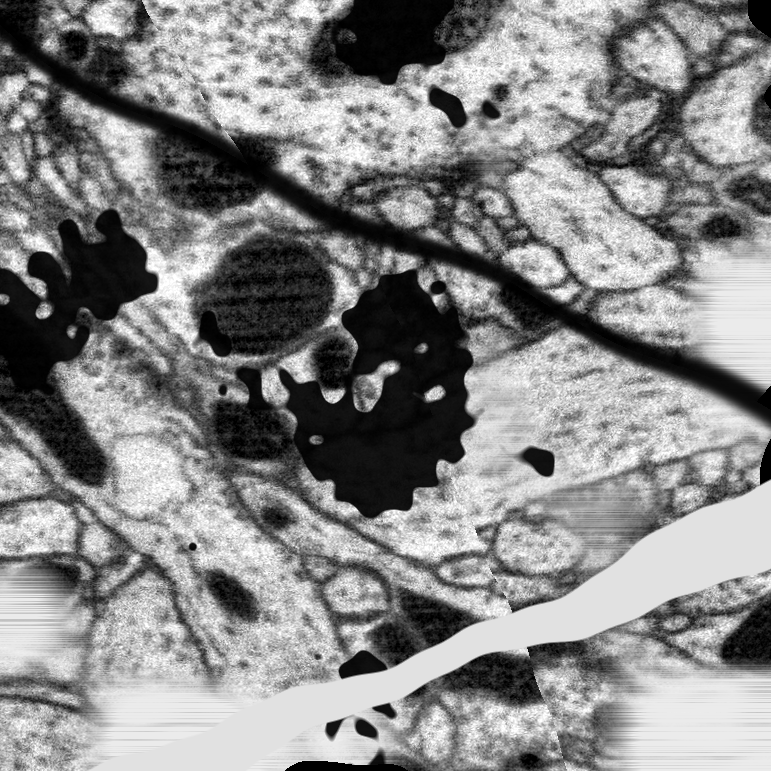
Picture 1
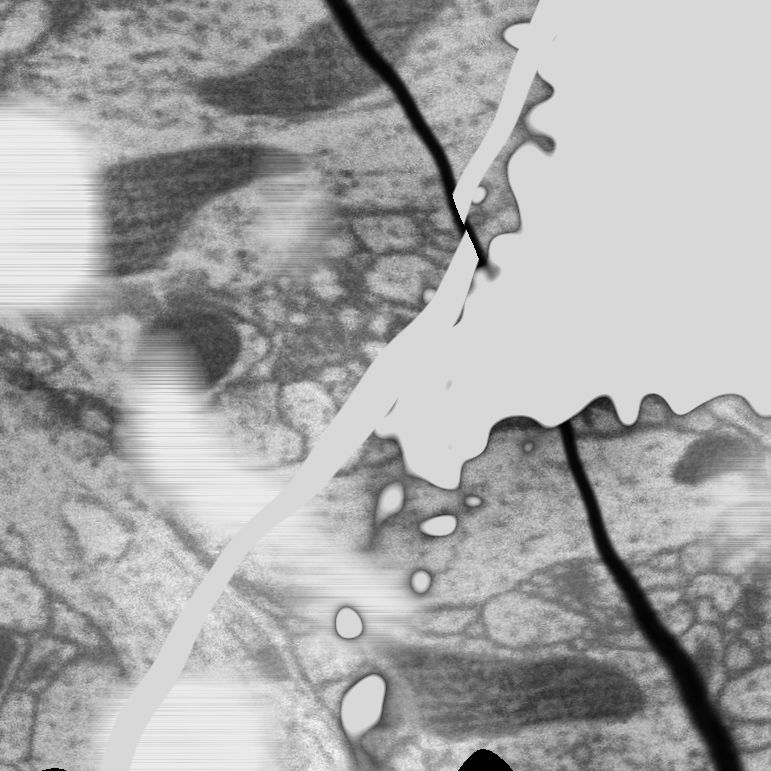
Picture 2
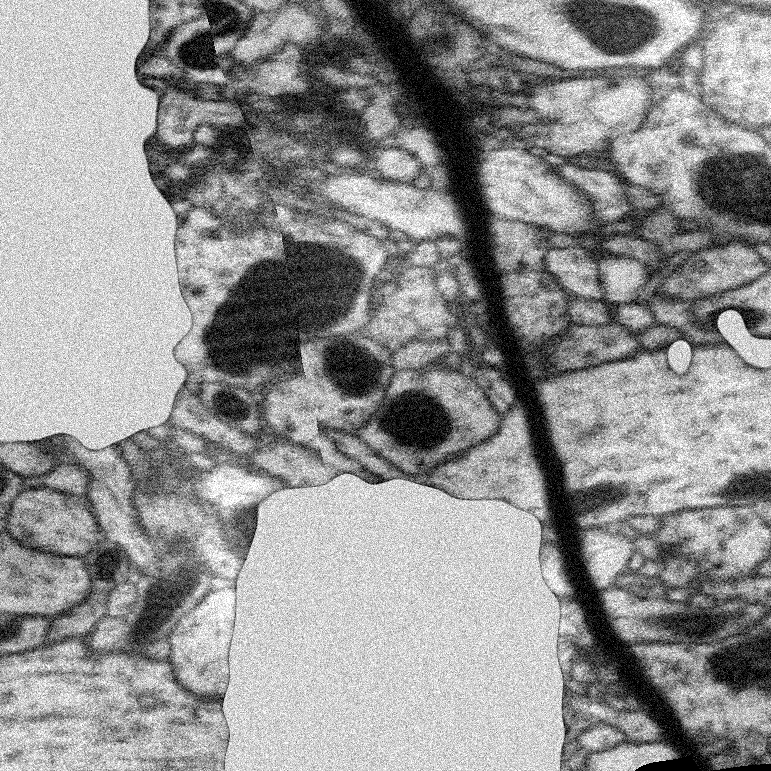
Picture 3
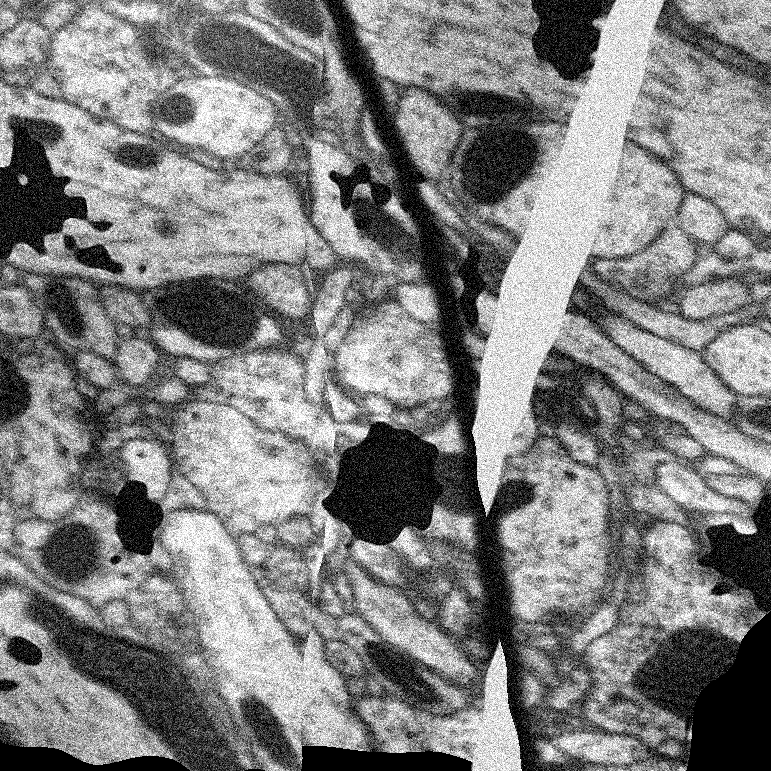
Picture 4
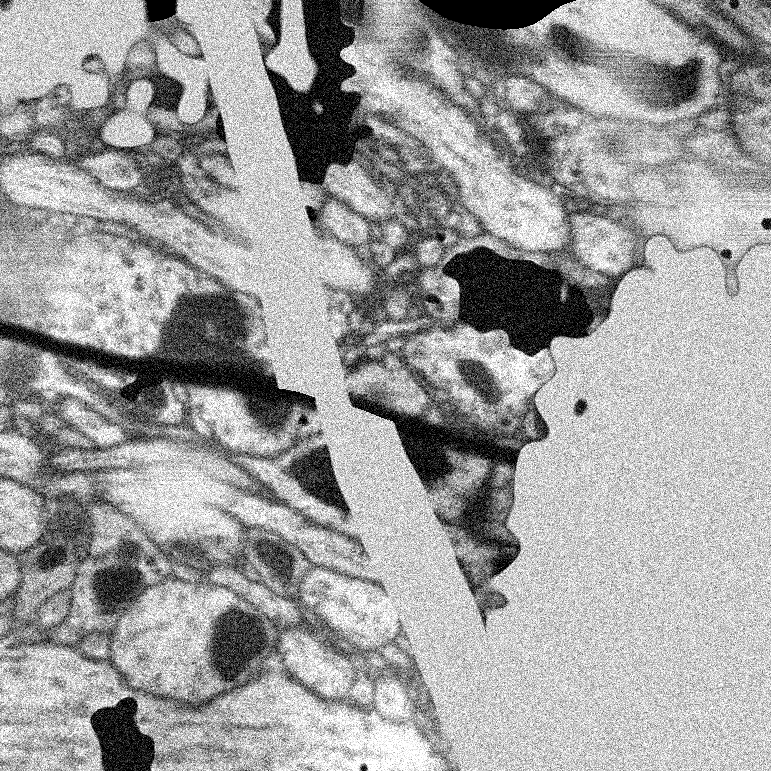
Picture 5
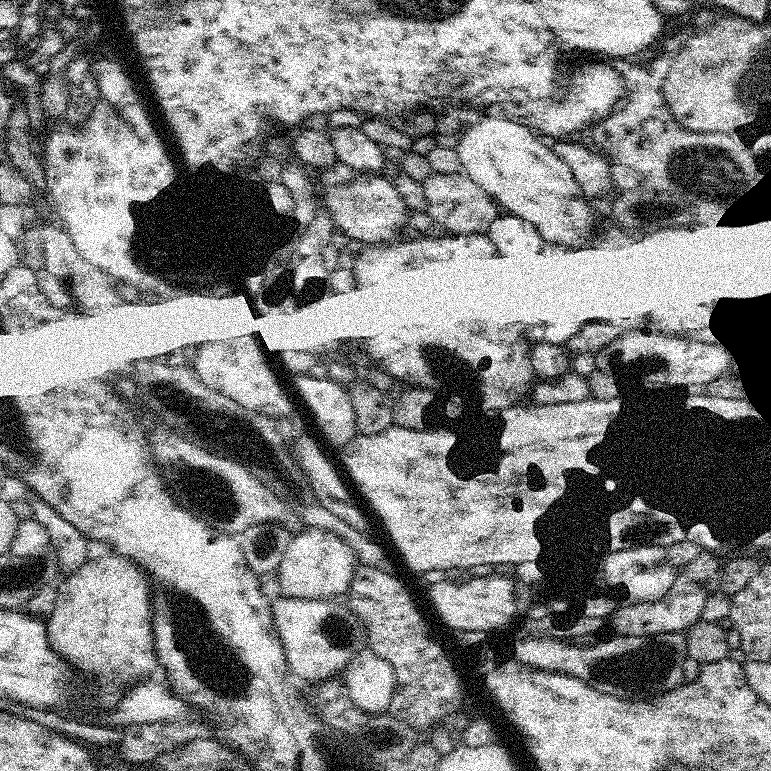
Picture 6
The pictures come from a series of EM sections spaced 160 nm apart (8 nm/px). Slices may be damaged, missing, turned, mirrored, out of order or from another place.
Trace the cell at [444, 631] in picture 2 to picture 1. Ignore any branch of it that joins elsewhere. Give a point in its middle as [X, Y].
[465, 572]

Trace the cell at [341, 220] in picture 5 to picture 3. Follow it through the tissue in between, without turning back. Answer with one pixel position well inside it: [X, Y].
[397, 166]

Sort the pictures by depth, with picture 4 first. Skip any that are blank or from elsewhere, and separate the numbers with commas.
4, 5, 3, 6, 1, 2

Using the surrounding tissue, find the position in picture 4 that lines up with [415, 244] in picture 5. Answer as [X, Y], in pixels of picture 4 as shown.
[299, 523]

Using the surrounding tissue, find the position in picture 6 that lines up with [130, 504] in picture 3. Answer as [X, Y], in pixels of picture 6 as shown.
[45, 442]

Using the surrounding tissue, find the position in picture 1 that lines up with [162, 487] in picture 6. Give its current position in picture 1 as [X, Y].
[214, 492]

